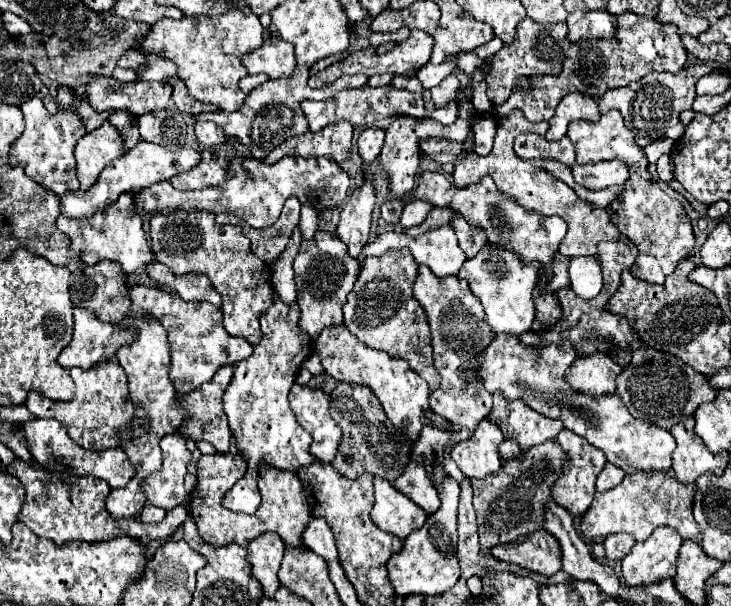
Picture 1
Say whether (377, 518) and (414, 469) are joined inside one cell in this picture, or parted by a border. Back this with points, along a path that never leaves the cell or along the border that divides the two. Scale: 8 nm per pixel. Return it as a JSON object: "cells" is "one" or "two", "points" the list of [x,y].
{"cells":"two","points":[[393,483],[394,488],[396,488],[398,492],[402,492],[402,494],[408,496],[408,498],[410,498],[412,502],[419,504],[429,515]]}

